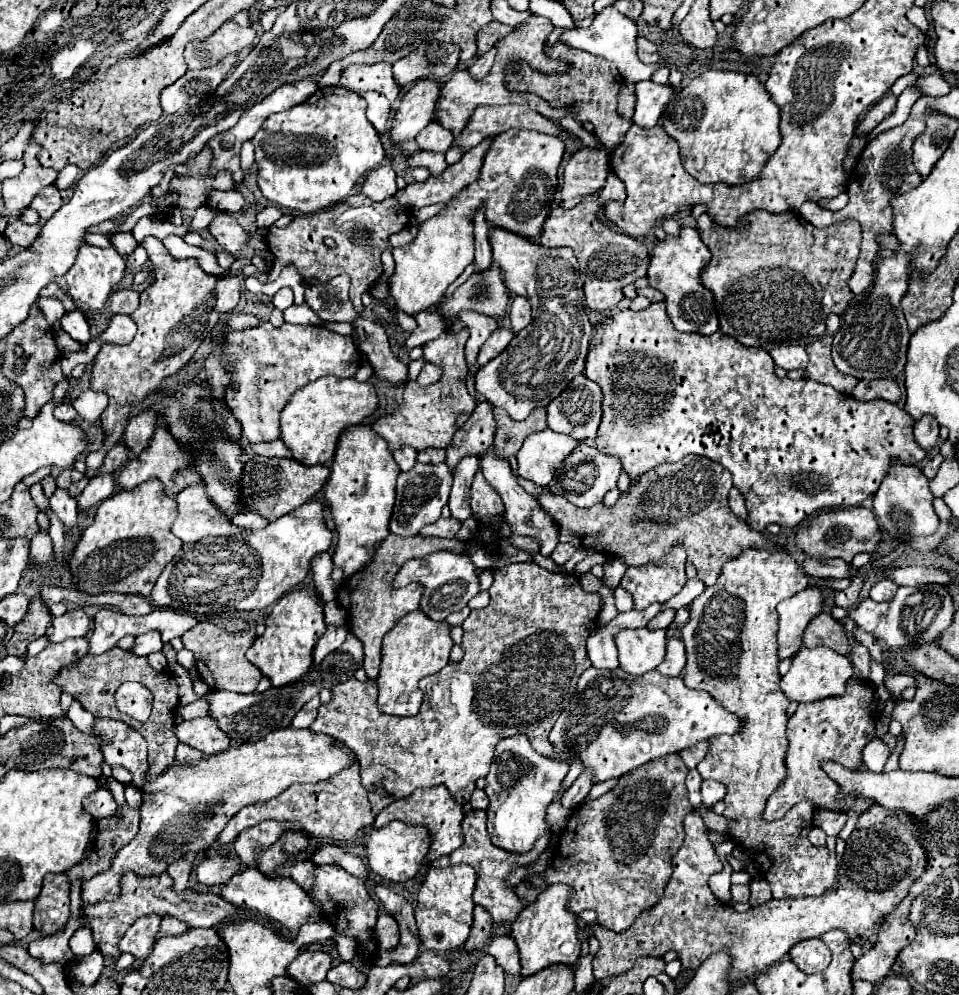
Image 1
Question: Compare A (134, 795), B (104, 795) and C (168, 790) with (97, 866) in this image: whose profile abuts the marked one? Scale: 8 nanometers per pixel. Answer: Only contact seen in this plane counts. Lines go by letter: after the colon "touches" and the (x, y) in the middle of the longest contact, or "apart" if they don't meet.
A: touches (132, 807)
B: touches (106, 816)
C: touches (118, 850)

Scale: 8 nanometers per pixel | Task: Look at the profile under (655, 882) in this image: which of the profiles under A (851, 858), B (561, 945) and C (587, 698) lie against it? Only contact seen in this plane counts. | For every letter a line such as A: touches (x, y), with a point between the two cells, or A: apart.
A: touches (664, 888)
B: touches (549, 886)
C: touches (647, 762)

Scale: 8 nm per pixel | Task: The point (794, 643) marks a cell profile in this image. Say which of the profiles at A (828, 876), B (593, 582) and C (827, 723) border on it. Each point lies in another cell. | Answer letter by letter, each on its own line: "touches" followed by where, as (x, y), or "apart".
A: touches (777, 619)
B: apart
C: apart

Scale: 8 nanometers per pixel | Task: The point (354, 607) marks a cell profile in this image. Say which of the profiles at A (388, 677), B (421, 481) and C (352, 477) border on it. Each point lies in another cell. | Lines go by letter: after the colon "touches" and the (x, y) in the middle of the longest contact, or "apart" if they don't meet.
A: touches (384, 636)
B: touches (403, 536)
C: touches (363, 567)

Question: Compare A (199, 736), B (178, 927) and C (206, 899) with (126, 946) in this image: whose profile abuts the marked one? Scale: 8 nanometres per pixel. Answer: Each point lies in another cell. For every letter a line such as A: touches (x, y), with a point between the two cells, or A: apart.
A: apart
B: touches (159, 925)
C: touches (132, 924)

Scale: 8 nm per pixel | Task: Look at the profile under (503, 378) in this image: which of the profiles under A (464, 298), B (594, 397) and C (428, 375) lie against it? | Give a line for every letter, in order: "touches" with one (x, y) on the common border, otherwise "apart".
A: touches (502, 277)
B: touches (564, 390)
C: apart

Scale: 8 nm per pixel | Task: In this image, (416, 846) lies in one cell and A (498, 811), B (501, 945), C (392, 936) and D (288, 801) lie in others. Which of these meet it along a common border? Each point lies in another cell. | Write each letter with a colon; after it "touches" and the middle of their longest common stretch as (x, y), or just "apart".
A: apart
B: apart
C: apart
D: touches (364, 830)

